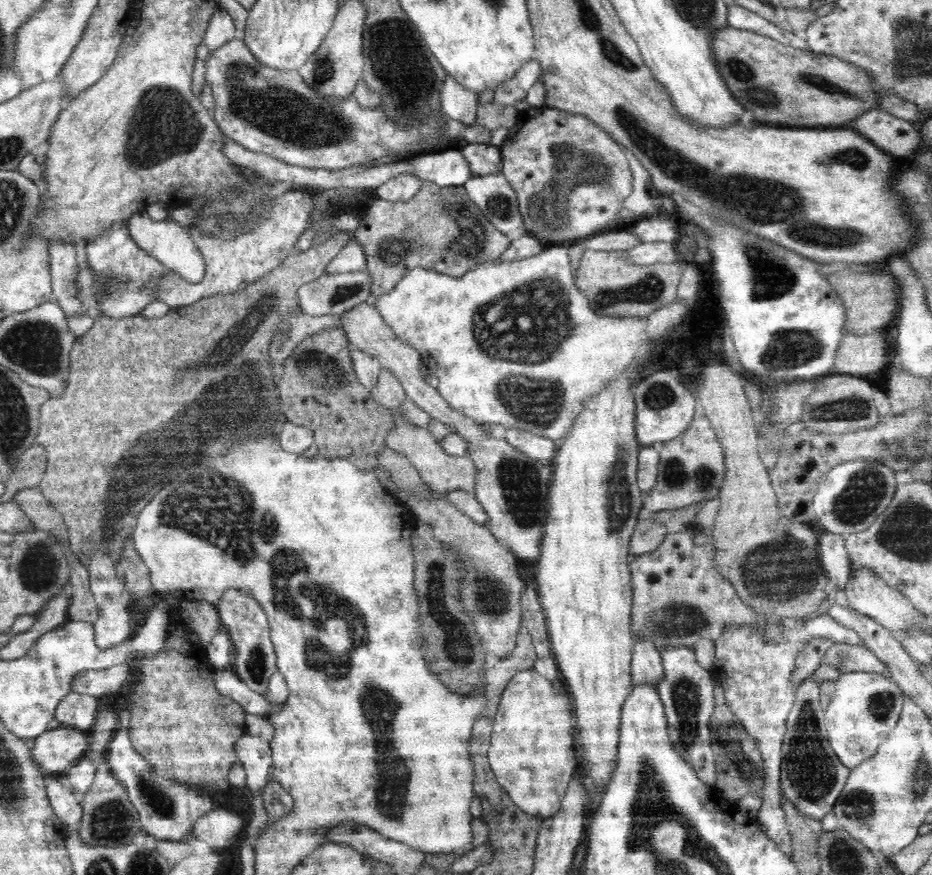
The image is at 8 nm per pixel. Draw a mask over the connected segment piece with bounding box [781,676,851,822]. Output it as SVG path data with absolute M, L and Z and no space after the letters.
M812 676L797 687L782 744L781 792L800 815L821 822L833 811L834 802L844 791L851 770L842 765L829 743L825 711L820 707L820 683Z

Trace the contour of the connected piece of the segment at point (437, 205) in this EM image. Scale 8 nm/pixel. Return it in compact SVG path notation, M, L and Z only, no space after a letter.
M424 180L416 196L408 202L390 202L376 199L369 205L355 230L354 240L358 241L365 252L366 271L372 277L372 300L389 294L396 284L416 268L434 271L452 278L463 278L479 264L497 260L509 247L510 240L502 234L478 208L478 205L467 197L463 186L438 186Z

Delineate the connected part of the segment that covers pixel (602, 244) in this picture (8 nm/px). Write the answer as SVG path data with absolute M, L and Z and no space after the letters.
M624 229L615 232L607 230L582 241L577 241L574 248L570 246L570 256L571 260L576 260L576 246L578 246L578 250L582 250L580 254L584 254L586 249L606 252L626 251L630 248L636 248L640 243L640 239L636 235Z

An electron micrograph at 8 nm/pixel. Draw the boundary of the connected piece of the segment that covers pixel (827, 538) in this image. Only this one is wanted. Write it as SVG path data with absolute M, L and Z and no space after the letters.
M831 532L818 534L817 547L822 570L828 577L828 590L832 586L844 590L851 572L850 555L844 543L844 536Z

